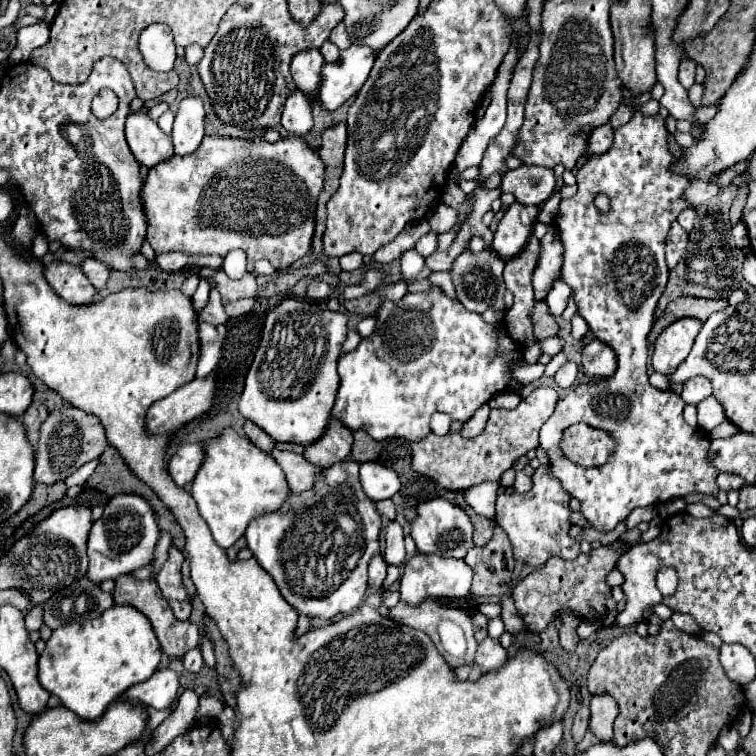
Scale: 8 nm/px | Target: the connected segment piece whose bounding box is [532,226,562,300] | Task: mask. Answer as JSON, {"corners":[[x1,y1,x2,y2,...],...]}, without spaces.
{"corners":[[554,226,548,230,548,234,540,242,542,242,542,258,532,276,536,300,544,300,552,282,560,278,560,254,562,254,560,238,556,238]]}

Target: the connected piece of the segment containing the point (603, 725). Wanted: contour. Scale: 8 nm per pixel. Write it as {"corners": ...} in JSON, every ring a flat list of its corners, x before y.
{"corners":[[592,696,590,700,590,732,600,742,612,740,612,724,618,714,618,706,610,696]]}

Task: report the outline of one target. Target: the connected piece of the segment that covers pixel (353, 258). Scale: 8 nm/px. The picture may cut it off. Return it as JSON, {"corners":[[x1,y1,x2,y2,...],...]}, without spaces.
{"corners":[[350,252,350,254,340,258,340,268,342,270,356,270,356,264,362,266,362,254,358,254,358,252]]}

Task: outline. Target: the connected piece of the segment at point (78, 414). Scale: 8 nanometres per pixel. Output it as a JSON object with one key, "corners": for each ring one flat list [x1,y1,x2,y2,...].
{"corners":[[64,404,52,410,40,428,40,450,36,456,38,474,34,472,34,478,44,484,66,480,66,476,76,472,84,462,98,458,106,450,106,446,108,440,104,436,104,428,100,426,100,420,92,414,84,414,82,410,76,410,70,404]]}

